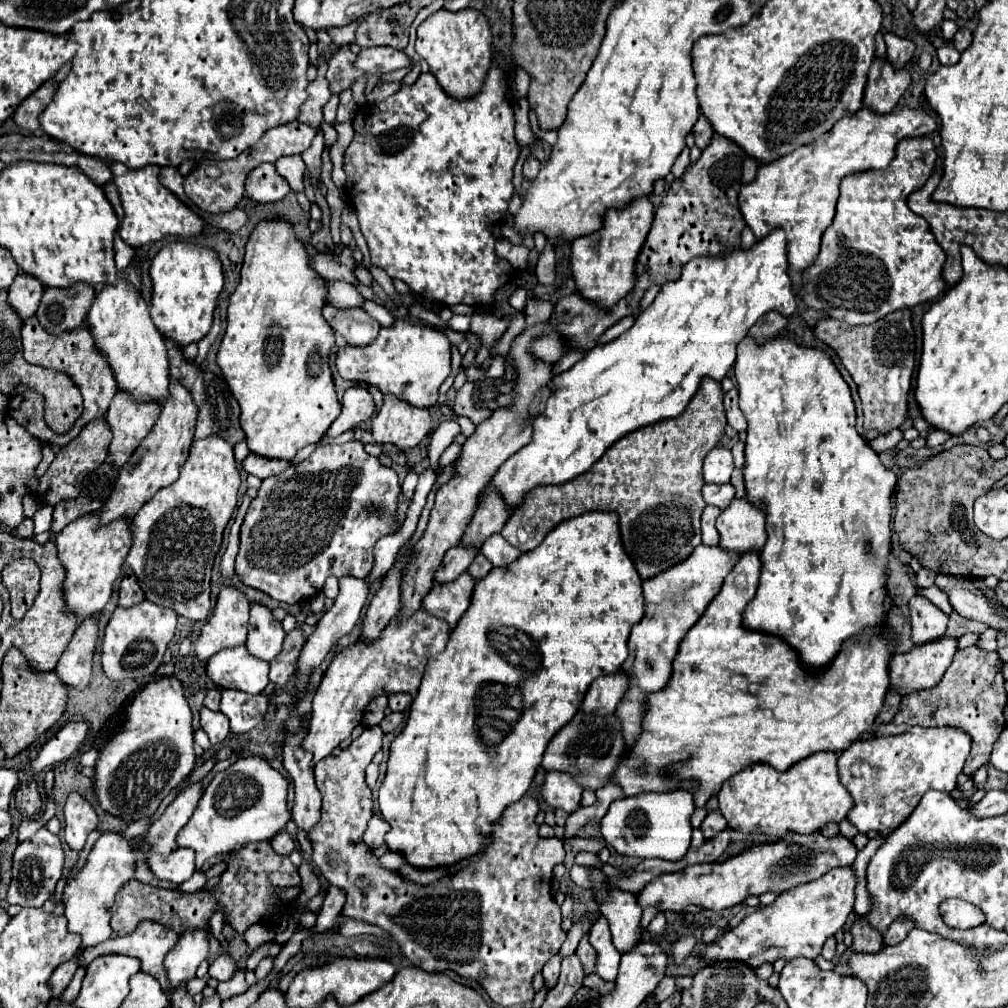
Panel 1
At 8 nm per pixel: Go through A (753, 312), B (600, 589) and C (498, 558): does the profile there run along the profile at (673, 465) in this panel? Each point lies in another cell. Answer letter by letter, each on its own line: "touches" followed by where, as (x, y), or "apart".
A: touches (618, 440)
B: touches (588, 512)
C: touches (509, 543)

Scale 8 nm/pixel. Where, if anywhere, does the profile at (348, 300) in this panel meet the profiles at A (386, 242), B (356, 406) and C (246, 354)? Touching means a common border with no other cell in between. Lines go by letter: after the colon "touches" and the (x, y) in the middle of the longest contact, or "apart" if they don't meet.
A: apart
B: apart
C: touches (327, 291)

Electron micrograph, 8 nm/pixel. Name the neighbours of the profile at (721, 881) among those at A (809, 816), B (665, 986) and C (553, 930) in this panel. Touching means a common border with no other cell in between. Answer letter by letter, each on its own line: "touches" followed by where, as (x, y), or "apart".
A: touches (796, 833)
B: apart
C: apart

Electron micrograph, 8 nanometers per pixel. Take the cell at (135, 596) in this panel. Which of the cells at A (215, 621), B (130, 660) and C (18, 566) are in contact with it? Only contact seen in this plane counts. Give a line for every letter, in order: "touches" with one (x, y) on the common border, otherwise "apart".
A: apart
B: touches (131, 606)
C: apart

